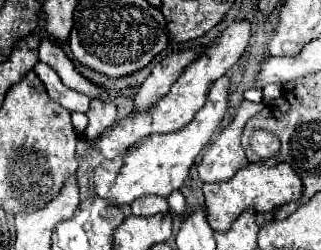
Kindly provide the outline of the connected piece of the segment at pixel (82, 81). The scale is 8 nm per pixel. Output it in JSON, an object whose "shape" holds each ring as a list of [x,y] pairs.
{"shape":[[[43,39],[41,47],[39,47],[39,61],[53,67],[67,87],[71,87],[75,91],[81,91],[87,97],[99,97],[99,87],[95,87],[93,83],[89,83],[85,77],[81,77],[75,71],[73,61],[63,53],[59,43],[55,43],[51,39]]]}

